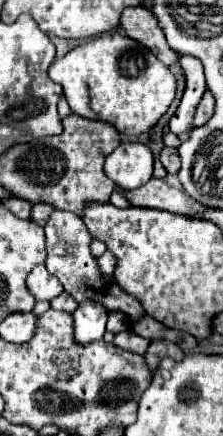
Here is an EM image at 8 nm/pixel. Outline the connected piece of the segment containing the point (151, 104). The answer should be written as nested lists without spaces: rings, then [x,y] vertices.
[[[117,32],[103,34],[87,44],[81,44],[67,52],[61,60],[55,60],[49,68],[49,78],[63,86],[63,94],[71,106],[71,110],[83,118],[97,118],[103,122],[113,124],[121,134],[141,134],[147,132],[151,126],[157,124],[157,120],[167,112],[175,98],[177,80],[171,74],[171,70],[157,60],[157,56],[141,46],[141,42],[135,42],[133,38],[121,36]]]

